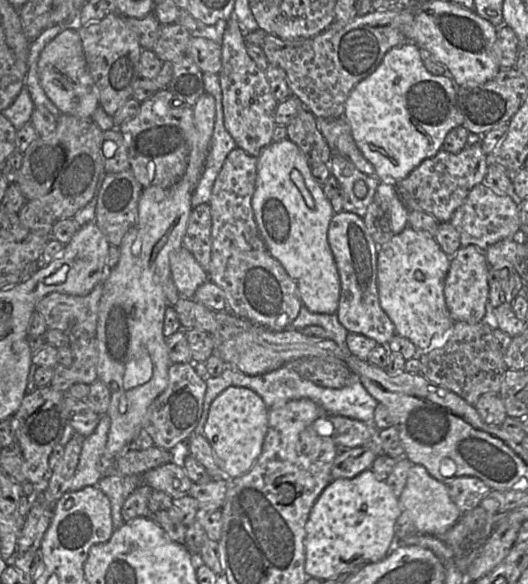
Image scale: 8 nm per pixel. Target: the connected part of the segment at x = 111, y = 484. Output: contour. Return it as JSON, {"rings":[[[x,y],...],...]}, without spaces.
{"rings":[[[107,474],[96,485],[109,497],[111,502],[114,530],[120,528],[124,523],[122,507],[125,500],[140,485],[142,485],[141,475],[123,476],[120,474]]]}

